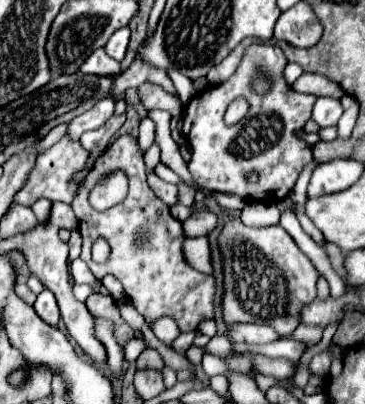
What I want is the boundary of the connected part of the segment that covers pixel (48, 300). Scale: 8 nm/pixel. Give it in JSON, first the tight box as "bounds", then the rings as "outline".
{"bounds":[34,289,60,327],"outline":[[[44,289],[44,291],[38,295],[38,299],[36,299],[36,303],[34,303],[34,309],[36,309],[36,313],[38,313],[38,317],[40,317],[42,321],[46,321],[46,323],[52,325],[52,327],[58,325],[58,321],[60,321],[60,311],[58,311],[56,297],[54,297],[52,291]]]}

